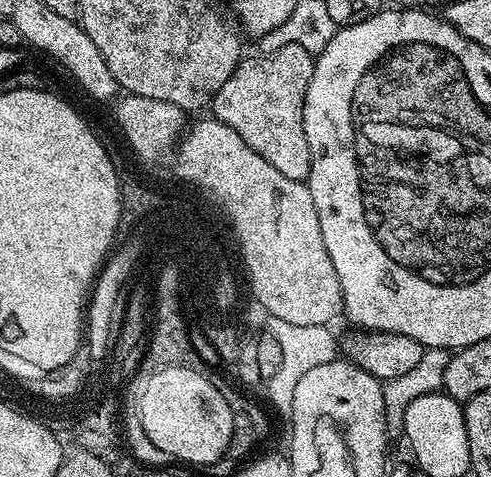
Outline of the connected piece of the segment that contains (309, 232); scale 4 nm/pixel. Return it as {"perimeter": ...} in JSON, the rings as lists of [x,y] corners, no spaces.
{"perimeter":[[[213,119],[193,125],[194,122],[183,132],[176,145],[181,154],[181,172],[209,186],[212,194],[221,198],[233,213],[234,236],[248,278],[248,289],[254,292],[253,300],[262,305],[270,317],[284,319],[284,323],[296,323],[300,327],[329,326],[330,321],[341,318],[344,313],[342,288],[336,267],[332,267],[328,247],[324,247],[324,235],[320,231],[320,219],[316,219],[316,203],[312,203],[309,184],[280,175],[280,171],[276,171],[268,159],[256,155],[256,151],[252,151],[252,147],[248,147],[236,131],[232,131],[232,127]]]}

